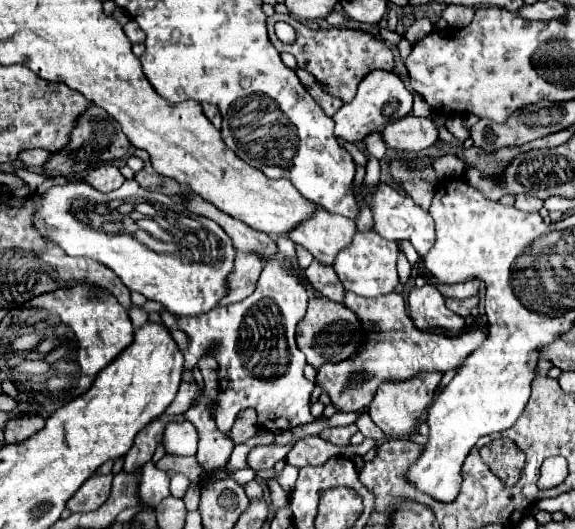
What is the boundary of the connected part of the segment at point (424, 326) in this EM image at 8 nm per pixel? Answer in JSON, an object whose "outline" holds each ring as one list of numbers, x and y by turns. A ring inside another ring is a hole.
{"outline":[[431,285,413,287,409,297,409,315,417,329,427,331,431,327,443,327,449,335,457,335,465,327,465,319,445,307,445,297]]}

